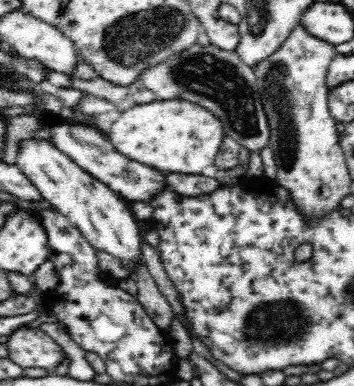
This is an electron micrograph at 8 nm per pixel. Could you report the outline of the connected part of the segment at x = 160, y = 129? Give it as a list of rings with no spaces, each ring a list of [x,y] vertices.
[[[154,100],[146,104],[135,105],[121,113],[119,119],[111,126],[111,142],[115,148],[131,160],[141,164],[167,170],[167,172],[181,172],[181,174],[202,174],[208,166],[214,165],[213,160],[219,154],[221,143],[227,136],[223,123],[206,108],[193,104],[188,100]]]

